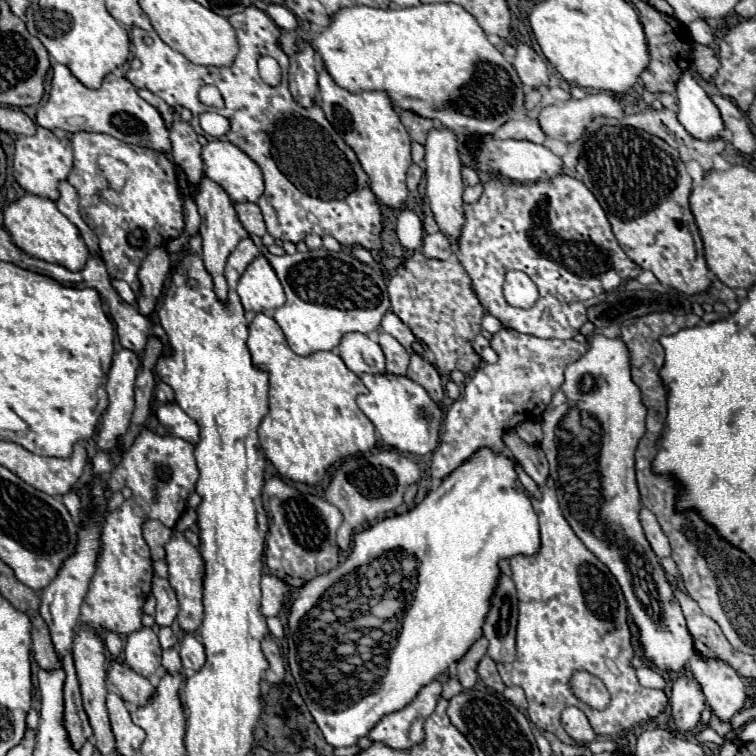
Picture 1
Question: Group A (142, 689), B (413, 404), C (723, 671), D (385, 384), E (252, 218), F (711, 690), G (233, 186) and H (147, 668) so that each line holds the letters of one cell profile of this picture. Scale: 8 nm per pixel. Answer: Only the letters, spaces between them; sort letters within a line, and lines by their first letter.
A
B D
C F
E
G
H

